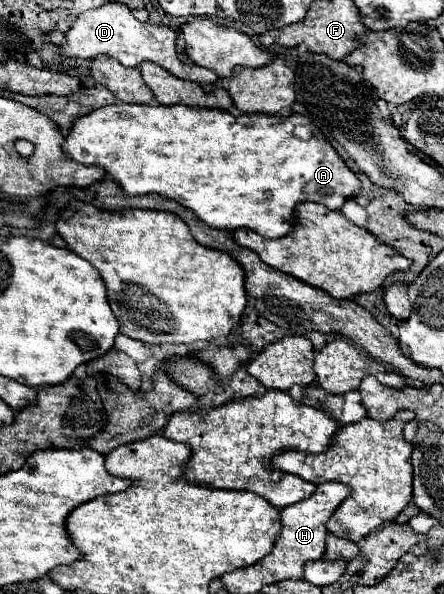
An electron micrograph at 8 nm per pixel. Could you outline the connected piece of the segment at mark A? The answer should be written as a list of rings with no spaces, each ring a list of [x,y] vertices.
[[[111,104],[105,108],[97,108],[85,116],[79,116],[73,124],[69,134],[63,140],[63,152],[83,166],[99,166],[103,168],[125,194],[139,196],[139,194],[161,194],[165,198],[171,198],[179,202],[181,206],[193,210],[199,220],[209,224],[217,230],[233,232],[237,228],[249,228],[265,238],[281,238],[291,230],[291,224],[295,220],[295,206],[299,202],[311,200],[319,202],[331,210],[339,210],[347,198],[353,198],[359,192],[359,180],[357,176],[347,168],[347,164],[339,158],[339,154],[333,150],[325,134],[307,118],[301,114],[289,114],[289,116],[267,116],[267,114],[231,114],[225,110],[207,110],[207,108],[189,108],[189,106],[143,106],[143,104]]]

